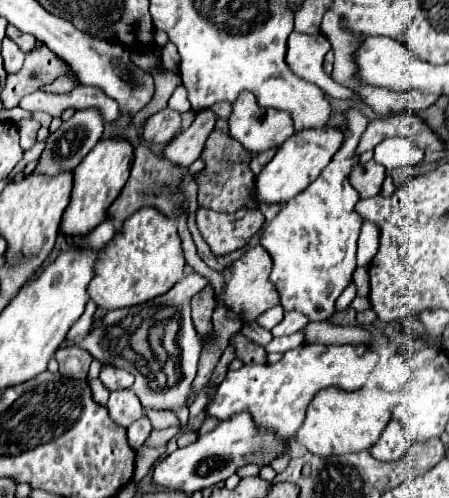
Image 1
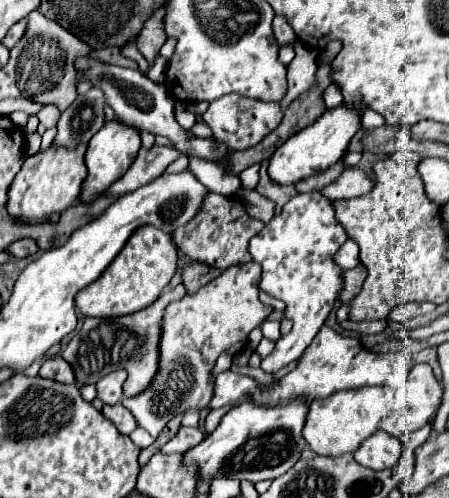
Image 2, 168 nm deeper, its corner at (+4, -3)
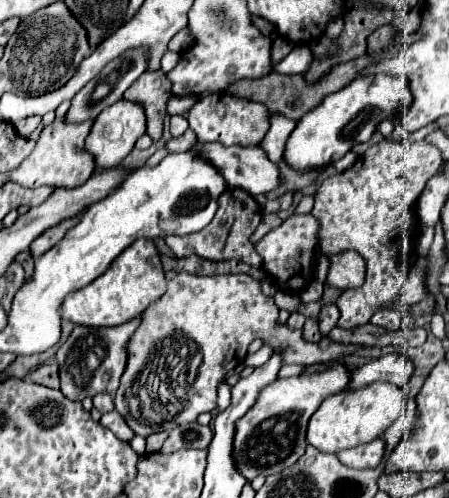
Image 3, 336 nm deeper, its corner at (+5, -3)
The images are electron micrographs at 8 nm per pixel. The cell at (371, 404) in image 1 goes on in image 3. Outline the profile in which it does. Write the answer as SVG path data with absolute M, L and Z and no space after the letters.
M374 382L360 390L340 392L328 396L316 410L316 414L308 422L308 444L322 452L338 454L346 448L354 448L358 444L366 444L378 438L406 408L404 392L390 382Z

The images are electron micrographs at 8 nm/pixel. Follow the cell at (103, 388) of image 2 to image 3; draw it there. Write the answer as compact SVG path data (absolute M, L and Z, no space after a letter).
M96 394L94 396L94 408L100 410L100 414L112 412L114 410L114 400L110 394Z

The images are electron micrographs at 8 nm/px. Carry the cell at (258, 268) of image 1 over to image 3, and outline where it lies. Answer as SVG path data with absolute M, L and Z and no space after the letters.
M180 272L176 278L168 282L168 290L156 302L148 306L142 314L142 324L134 332L128 344L128 366L122 376L120 388L114 394L116 410L126 418L126 424L138 436L150 436L154 432L170 432L174 426L194 422L198 414L210 412L216 408L216 388L224 380L226 372L244 362L248 344L254 338L262 338L270 342L272 348L284 348L284 364L314 364L314 362L330 362L340 356L350 356L356 350L364 348L360 344L342 344L332 338L322 338L318 344L306 342L302 338L302 330L290 330L286 326L276 324L278 306L272 298L260 292L260 280L250 274L228 274L228 276L194 276Z

